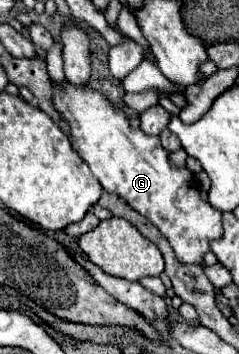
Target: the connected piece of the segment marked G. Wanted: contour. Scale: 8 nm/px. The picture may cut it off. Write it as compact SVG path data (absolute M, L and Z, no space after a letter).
M64 80L62 84L52 82L52 104L54 104L54 110L70 128L70 142L74 152L88 164L88 168L98 178L102 188L110 194L120 196L122 200L128 202L130 208L134 208L144 218L148 218L170 242L180 264L202 266L204 254L210 250L210 242L222 238L222 214L220 210L212 208L208 202L200 198L200 190L196 186L194 174L186 166L172 166L170 154L162 148L158 136L150 136L140 128L132 128L126 112L120 110L102 92L98 92L88 84L74 86L68 80Z

